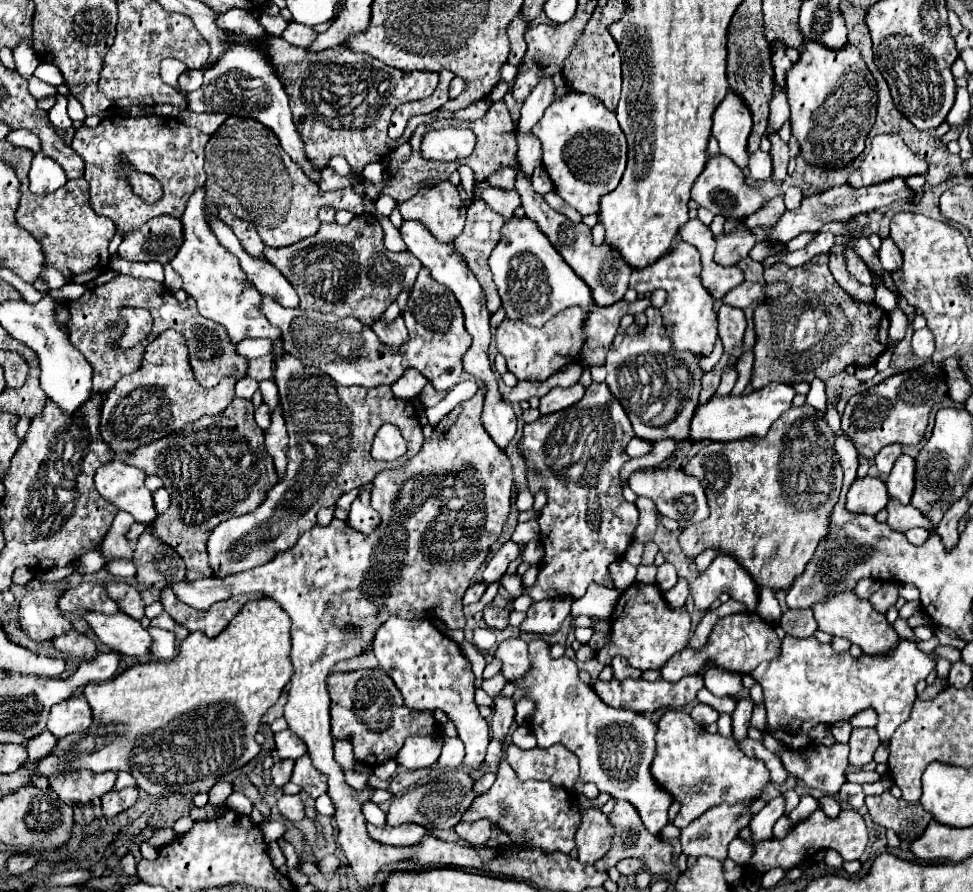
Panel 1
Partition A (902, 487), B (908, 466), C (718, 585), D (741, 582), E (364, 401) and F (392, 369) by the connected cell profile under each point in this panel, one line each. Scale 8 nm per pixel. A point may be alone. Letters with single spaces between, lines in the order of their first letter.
A B
C D
E
F

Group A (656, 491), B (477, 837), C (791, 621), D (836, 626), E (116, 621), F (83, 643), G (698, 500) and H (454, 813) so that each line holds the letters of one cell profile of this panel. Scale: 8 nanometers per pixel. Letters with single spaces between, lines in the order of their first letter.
A G
B
C
D
E
F
H

